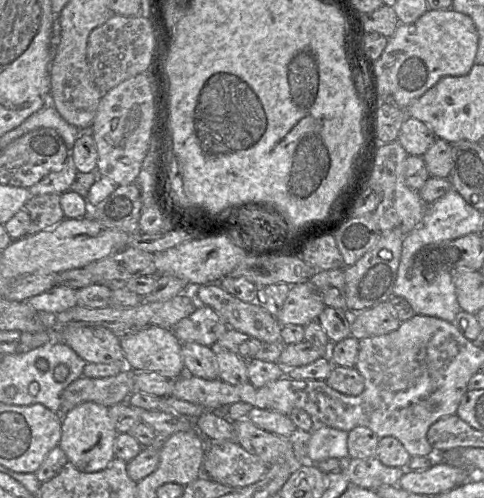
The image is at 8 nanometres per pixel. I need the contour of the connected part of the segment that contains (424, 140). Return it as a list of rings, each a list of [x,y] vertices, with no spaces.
[[[407,117],[401,126],[397,141],[408,155],[422,157],[436,139],[434,132],[426,123]]]

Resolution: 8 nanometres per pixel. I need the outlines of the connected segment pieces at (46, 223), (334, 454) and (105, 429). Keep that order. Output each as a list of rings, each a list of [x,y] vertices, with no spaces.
[[[57,193],[31,197],[22,210],[30,216],[30,224],[26,235],[33,235],[49,229],[61,222],[65,216]]]
[[[315,425],[307,436],[307,461],[317,463],[324,458],[348,459],[348,432],[326,425]]]
[[[94,402],[82,403],[62,415],[59,447],[67,460],[81,472],[92,473],[105,469],[115,458],[114,443],[118,434],[105,406]]]

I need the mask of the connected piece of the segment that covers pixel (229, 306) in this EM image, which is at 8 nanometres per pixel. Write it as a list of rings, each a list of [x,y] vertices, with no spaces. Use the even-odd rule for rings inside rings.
[[[208,283],[194,289],[199,305],[214,309],[226,322],[263,343],[281,342],[282,325],[276,317],[257,303],[244,302],[226,292],[218,283]]]

